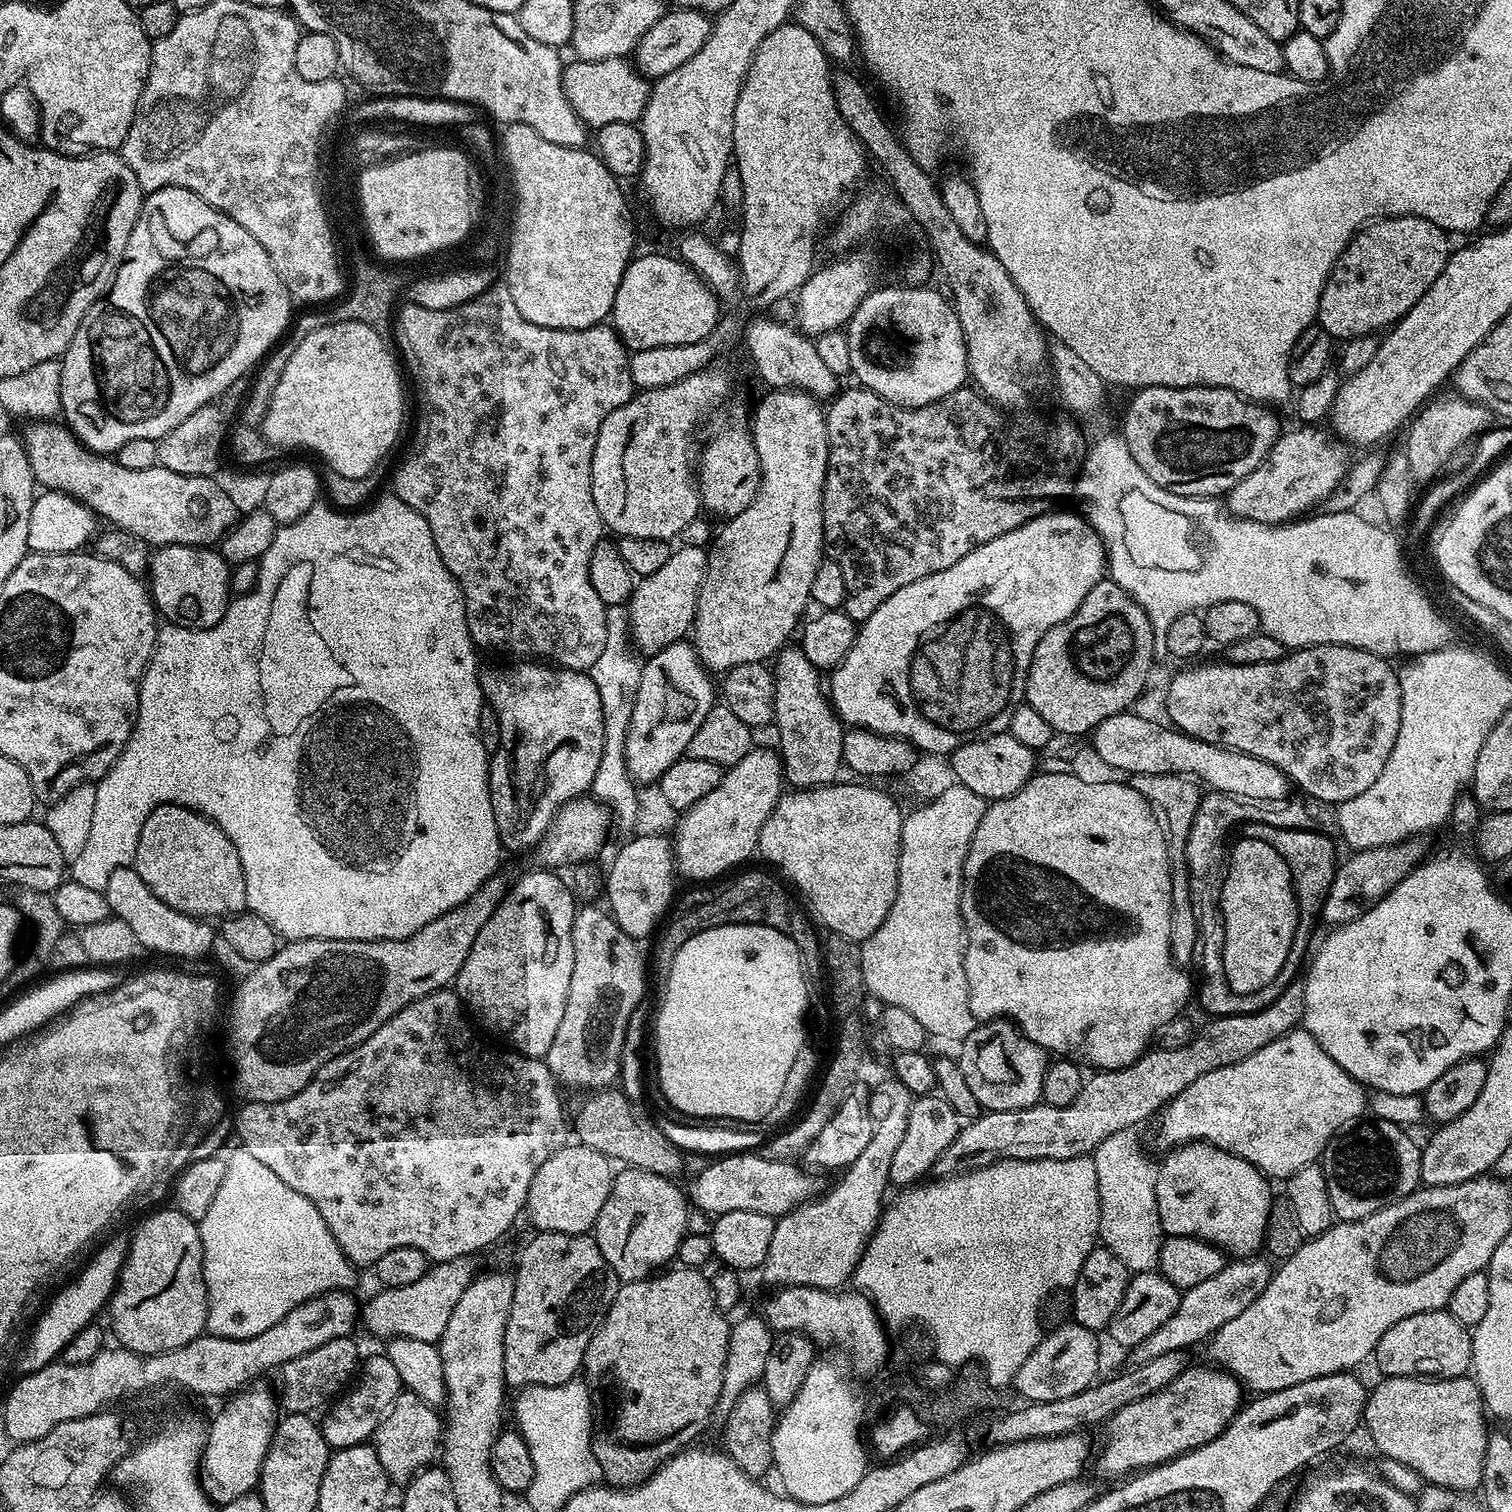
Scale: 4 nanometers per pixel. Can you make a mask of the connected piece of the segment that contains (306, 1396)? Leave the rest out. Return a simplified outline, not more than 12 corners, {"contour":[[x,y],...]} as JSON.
{"contour":[[351,1335],[278,1368],[285,1413],[315,1413],[362,1363]]}

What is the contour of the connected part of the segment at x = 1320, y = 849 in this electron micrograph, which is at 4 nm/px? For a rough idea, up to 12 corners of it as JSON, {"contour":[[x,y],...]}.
{"contour":[[1245,823],[1243,835],[1266,842],[1296,866],[1300,936],[1314,936],[1312,912],[1330,877],[1325,834]]}

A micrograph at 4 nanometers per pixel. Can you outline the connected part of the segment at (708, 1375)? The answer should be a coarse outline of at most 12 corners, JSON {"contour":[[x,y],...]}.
{"contour":[[703,1271],[621,1283],[586,1346],[592,1453],[647,1480],[717,1411]]}

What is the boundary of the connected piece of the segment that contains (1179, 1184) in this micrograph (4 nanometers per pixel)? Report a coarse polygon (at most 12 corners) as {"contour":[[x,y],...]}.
{"contour":[[1213,1144],[1158,1164],[1158,1218],[1232,1258],[1264,1248],[1269,1177]]}

